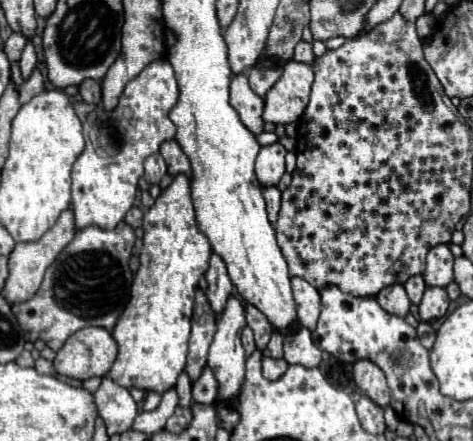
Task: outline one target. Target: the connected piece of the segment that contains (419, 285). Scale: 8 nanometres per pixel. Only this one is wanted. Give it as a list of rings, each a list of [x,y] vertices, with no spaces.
[[[418,274],[418,276],[412,276],[412,278],[408,278],[408,280],[406,280],[404,288],[406,288],[406,294],[408,294],[410,302],[412,302],[412,304],[420,304],[422,294],[424,294],[424,290],[426,290],[424,278],[422,278],[420,274]]]

